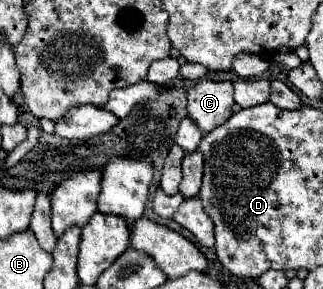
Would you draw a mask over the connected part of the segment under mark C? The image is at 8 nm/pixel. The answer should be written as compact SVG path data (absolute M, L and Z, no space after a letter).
M202 80L188 90L188 118L208 134L232 116L234 86L232 82Z

